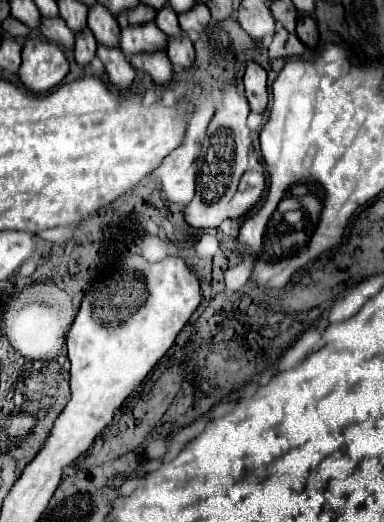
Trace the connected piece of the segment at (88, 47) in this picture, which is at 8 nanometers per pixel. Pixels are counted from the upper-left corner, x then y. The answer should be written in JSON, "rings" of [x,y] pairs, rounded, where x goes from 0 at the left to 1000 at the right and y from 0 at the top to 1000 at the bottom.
{"rings":[[[232,56],[195,67],[195,117],[206,128],[227,128],[247,109],[253,79]]]}

